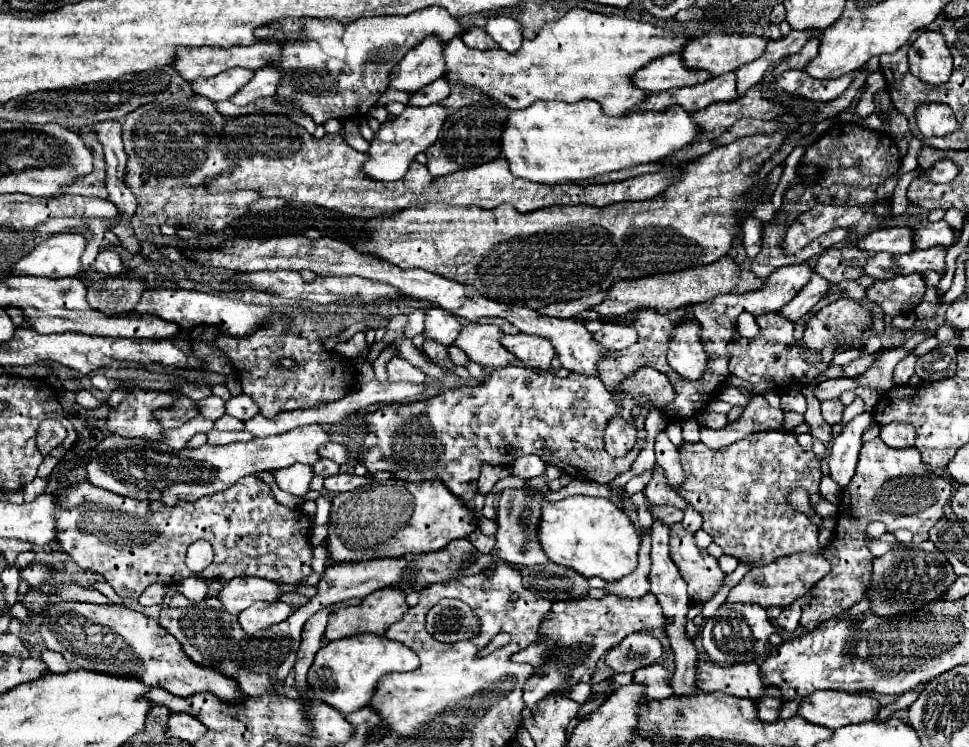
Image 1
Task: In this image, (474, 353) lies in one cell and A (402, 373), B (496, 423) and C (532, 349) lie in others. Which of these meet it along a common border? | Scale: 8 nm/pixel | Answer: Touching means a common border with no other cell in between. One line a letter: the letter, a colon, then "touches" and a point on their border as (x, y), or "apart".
A: apart
B: touches (503, 366)
C: touches (507, 349)

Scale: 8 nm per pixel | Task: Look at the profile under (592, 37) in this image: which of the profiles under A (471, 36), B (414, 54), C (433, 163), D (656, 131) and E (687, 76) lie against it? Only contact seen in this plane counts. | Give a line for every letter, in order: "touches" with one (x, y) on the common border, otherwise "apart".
A: touches (476, 48)
B: touches (444, 59)
C: touches (500, 104)
D: touches (575, 102)
E: touches (645, 66)

